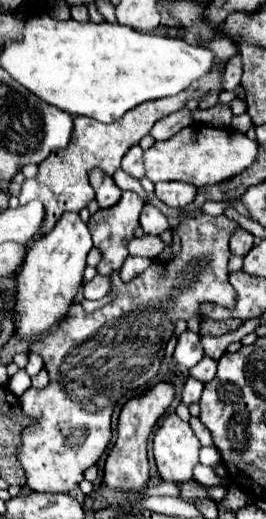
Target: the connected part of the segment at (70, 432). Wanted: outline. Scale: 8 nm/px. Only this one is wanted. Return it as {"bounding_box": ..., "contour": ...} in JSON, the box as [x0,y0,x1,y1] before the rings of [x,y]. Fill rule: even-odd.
{"bounding_box":[18,213,240,493],"contour":[[[198,213],[184,217],[178,227],[172,229],[180,237],[180,253],[174,259],[170,259],[168,263],[150,265],[144,273],[136,275],[128,283],[120,279],[118,269],[110,275],[110,293],[114,295],[114,301],[110,301],[102,309],[96,309],[94,313],[86,313],[80,303],[72,303],[70,313],[64,317],[64,321],[60,321],[58,327],[54,327],[46,335],[30,339],[30,351],[38,353],[44,359],[44,367],[50,375],[48,387],[30,387],[20,397],[24,415],[34,421],[22,431],[22,447],[18,451],[22,467],[26,469],[28,487],[32,491],[70,493],[84,479],[82,473],[102,457],[106,445],[110,443],[110,417],[114,405],[128,391],[146,387],[148,381],[158,373],[166,343],[174,335],[178,319],[204,321],[204,315],[200,313],[200,305],[204,303],[218,303],[226,307],[234,305],[236,293],[228,283],[226,263],[230,257],[228,241],[232,237],[232,231],[236,231],[238,227],[240,225],[226,215],[212,217]]]}

